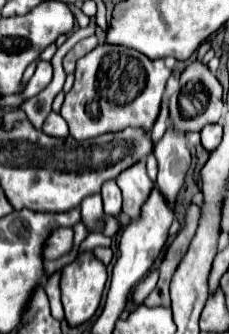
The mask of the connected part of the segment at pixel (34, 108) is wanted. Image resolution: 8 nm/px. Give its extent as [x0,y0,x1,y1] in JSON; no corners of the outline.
[23,16,96,129]

